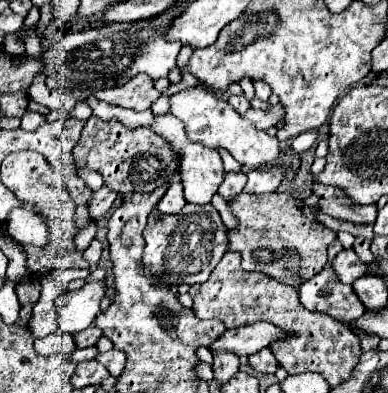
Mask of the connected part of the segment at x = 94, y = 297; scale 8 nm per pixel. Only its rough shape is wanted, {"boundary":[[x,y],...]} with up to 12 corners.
{"boundary":[[107,280],[87,282],[57,298],[59,328],[91,326]]}

